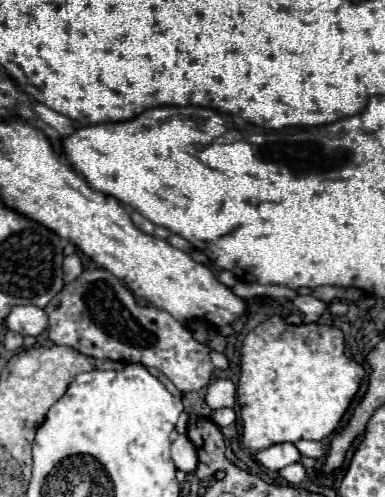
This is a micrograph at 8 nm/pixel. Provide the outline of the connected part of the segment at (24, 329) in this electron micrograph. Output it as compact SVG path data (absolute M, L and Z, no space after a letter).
M23 305L23 307L13 307L5 321L7 321L7 329L11 329L19 335L39 337L47 329L49 317L41 307Z

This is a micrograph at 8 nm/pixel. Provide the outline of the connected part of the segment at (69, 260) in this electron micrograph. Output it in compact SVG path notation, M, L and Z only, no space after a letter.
M69 255L69 257L65 257L65 261L63 261L63 281L65 281L65 283L75 281L75 279L81 275L81 271L83 271L83 265L81 265L79 255Z

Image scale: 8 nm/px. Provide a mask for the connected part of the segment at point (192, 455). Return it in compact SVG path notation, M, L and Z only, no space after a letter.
M179 435L171 445L171 457L179 471L193 473L197 467L197 451L195 445L187 439L187 435Z

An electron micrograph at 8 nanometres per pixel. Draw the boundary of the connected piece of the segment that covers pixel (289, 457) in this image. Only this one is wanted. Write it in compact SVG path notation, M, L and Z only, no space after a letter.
M277 443L257 453L257 461L273 471L279 471L291 463L297 463L299 459L301 459L301 453L293 443Z

